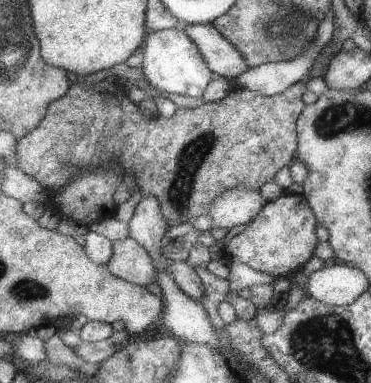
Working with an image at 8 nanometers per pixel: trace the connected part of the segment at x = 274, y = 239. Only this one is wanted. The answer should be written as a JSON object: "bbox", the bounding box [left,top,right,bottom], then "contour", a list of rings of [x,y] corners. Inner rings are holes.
{"bbox":[226,191,320,277],"contour":[[[285,191],[276,201],[267,203],[247,229],[229,241],[226,257],[274,277],[294,275],[303,269],[320,243],[316,234],[317,225],[316,213],[309,207],[308,199]]]}

